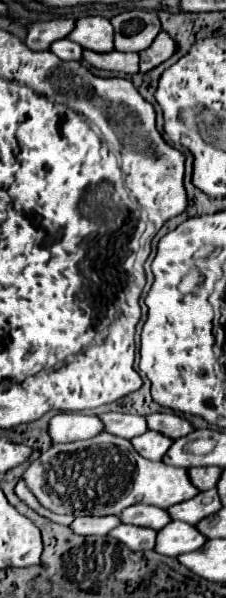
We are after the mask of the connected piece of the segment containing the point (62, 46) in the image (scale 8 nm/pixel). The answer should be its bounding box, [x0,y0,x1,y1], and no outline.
[51,38,81,60]

